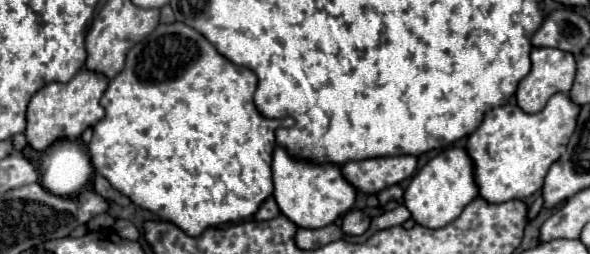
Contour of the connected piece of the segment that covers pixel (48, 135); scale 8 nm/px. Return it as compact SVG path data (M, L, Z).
M83 68L67 84L51 82L43 86L27 106L27 130L25 130L27 144L33 150L45 150L59 138L65 140L81 138L85 128L95 126L105 116L105 110L101 108L99 100L107 88L107 82L109 80L105 76Z

